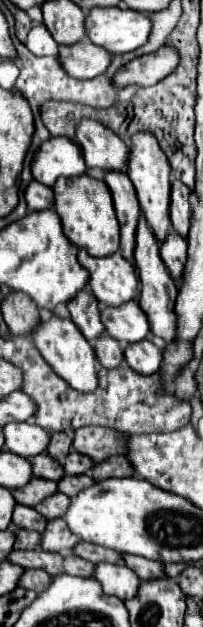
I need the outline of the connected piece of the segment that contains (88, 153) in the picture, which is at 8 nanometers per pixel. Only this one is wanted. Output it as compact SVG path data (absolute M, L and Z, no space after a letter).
M81 118L75 128L75 140L83 150L85 164L99 170L125 170L127 146L105 124L93 118Z

